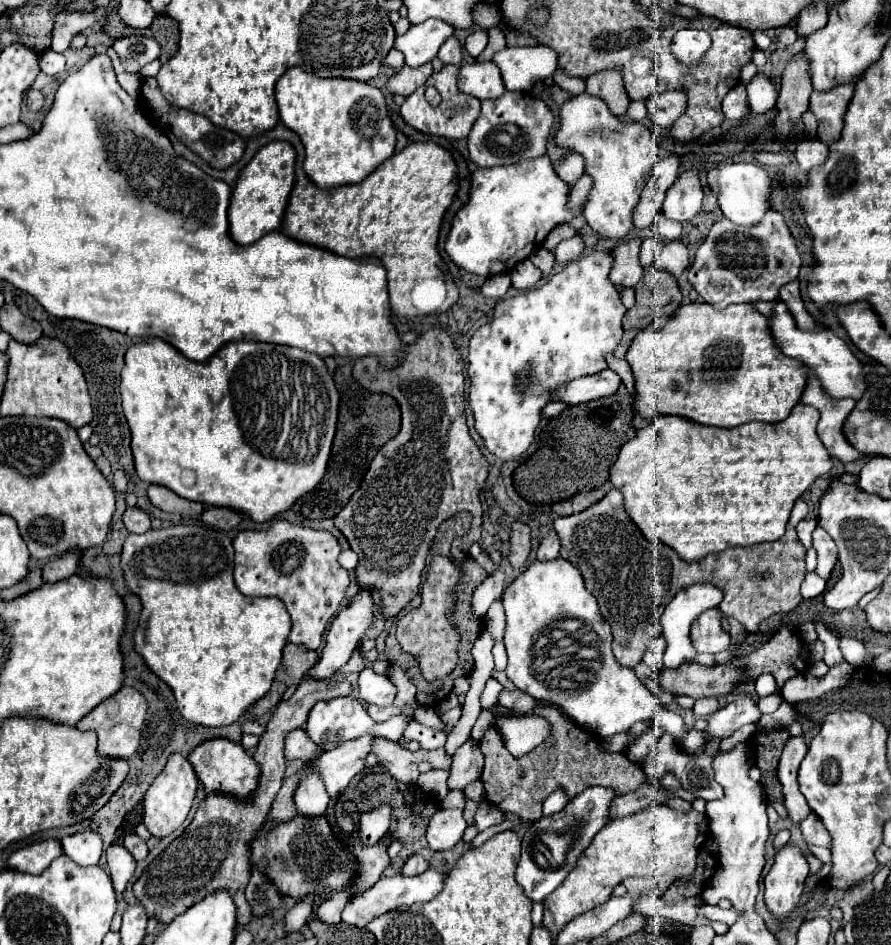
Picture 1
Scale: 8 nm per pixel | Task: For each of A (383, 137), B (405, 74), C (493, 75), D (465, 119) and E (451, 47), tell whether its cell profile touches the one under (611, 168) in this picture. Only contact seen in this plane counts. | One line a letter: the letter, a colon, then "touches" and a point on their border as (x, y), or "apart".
A: apart
B: apart
C: apart
D: apart
E: apart

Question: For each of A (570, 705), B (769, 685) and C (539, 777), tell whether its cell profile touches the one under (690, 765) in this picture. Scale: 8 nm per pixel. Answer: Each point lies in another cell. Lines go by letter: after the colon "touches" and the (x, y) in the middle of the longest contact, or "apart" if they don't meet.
A: touches (675, 745)
B: apart
C: touches (645, 773)

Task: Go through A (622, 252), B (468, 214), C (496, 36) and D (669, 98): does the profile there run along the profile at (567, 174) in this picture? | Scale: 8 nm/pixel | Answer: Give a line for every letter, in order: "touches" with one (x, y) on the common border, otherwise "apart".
A: apart
B: touches (559, 176)
C: apart
D: apart

